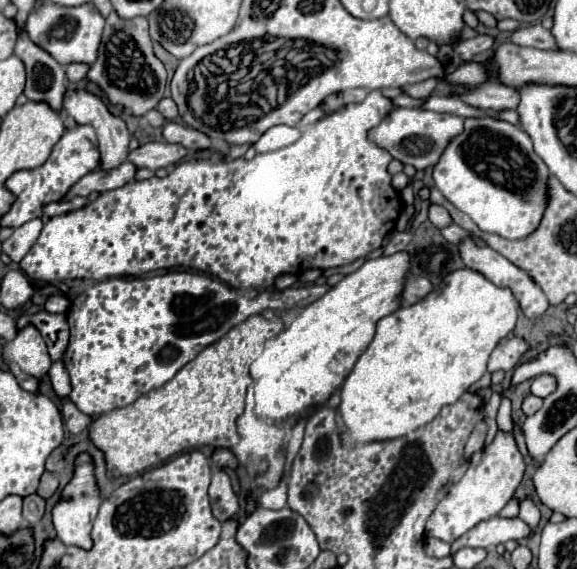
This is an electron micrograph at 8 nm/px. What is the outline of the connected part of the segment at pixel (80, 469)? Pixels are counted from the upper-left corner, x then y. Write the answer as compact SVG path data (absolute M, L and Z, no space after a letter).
M79 453L77 459L75 459L73 477L63 487L61 499L53 507L53 525L55 525L57 537L65 545L77 545L77 547L89 549L91 547L91 527L93 527L93 521L97 517L101 501L103 499L101 499L101 493L99 493L95 471L93 471L93 459L91 459L89 453Z

